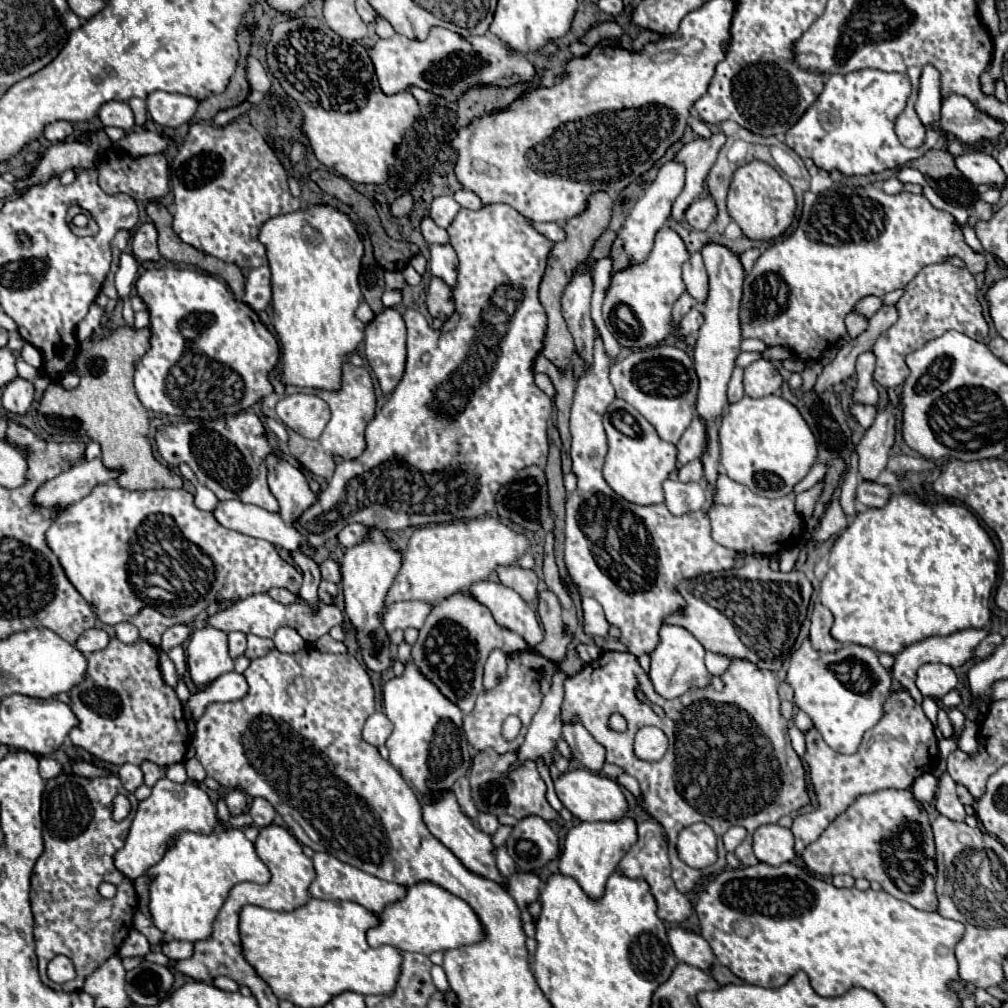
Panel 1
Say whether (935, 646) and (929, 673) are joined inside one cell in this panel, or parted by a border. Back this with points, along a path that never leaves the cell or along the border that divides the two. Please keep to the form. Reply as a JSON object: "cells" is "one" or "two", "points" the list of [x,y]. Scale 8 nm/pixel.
{"cells":"two","points":[[924,697],[916,685],[916,675],[918,669],[921,666],[923,666],[923,664],[946,664],[951,665],[954,669]]}

